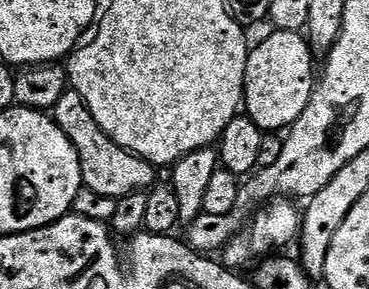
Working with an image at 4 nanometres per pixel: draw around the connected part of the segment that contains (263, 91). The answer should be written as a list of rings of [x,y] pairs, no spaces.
[[[279,29],[270,32],[270,37],[265,37],[261,42],[254,44],[249,51],[249,58],[247,59],[247,71],[245,72],[245,96],[243,98],[243,109],[244,112],[252,119],[258,127],[263,131],[285,131],[288,130],[289,126],[294,125],[299,119],[299,115],[303,115],[303,111],[307,107],[307,103],[311,99],[313,94],[313,86],[315,84],[315,69],[313,73],[313,60],[315,55],[309,47],[308,40],[300,32],[292,33],[286,29]]]

